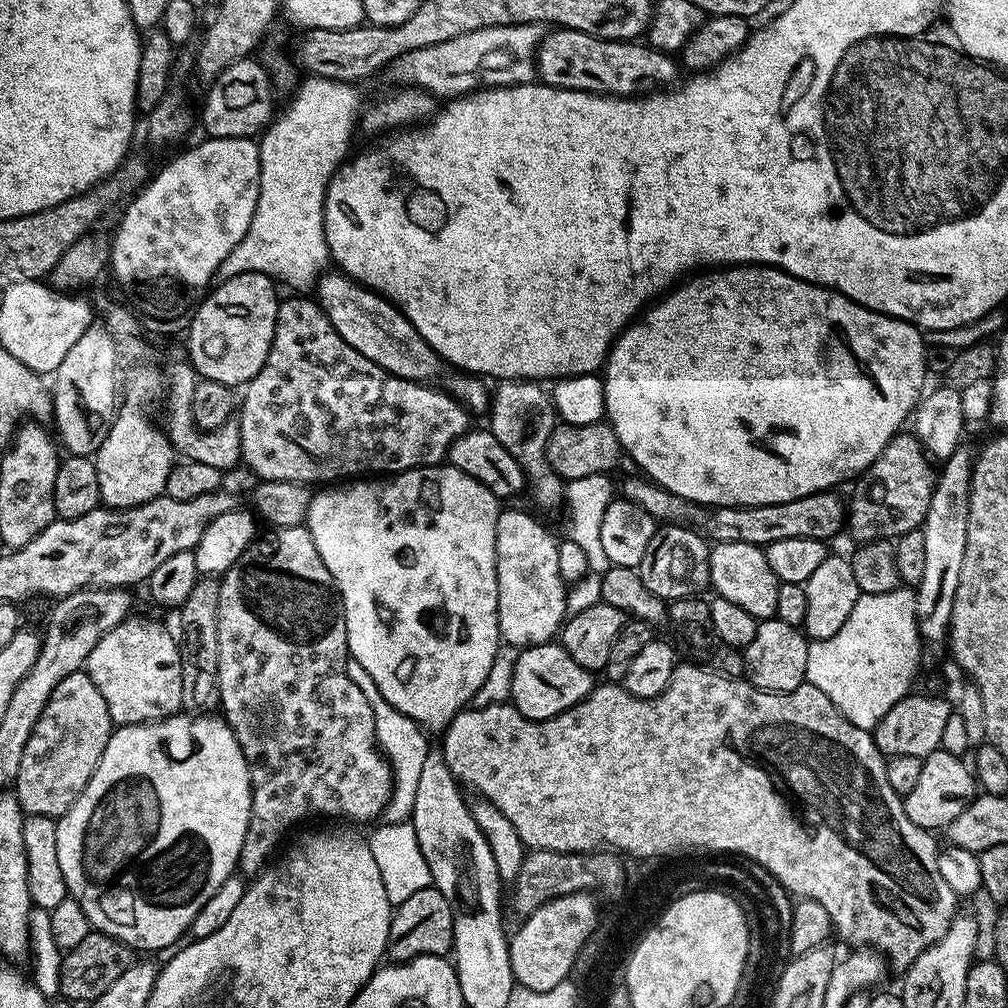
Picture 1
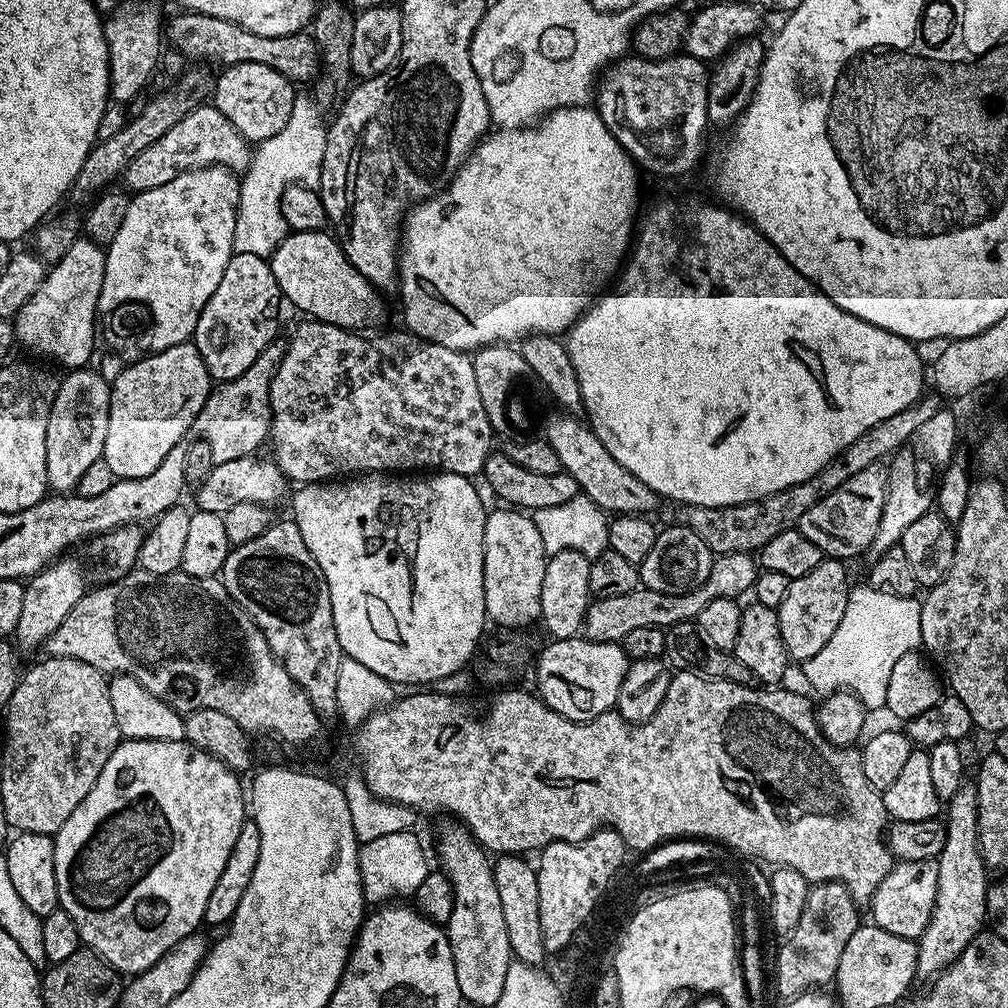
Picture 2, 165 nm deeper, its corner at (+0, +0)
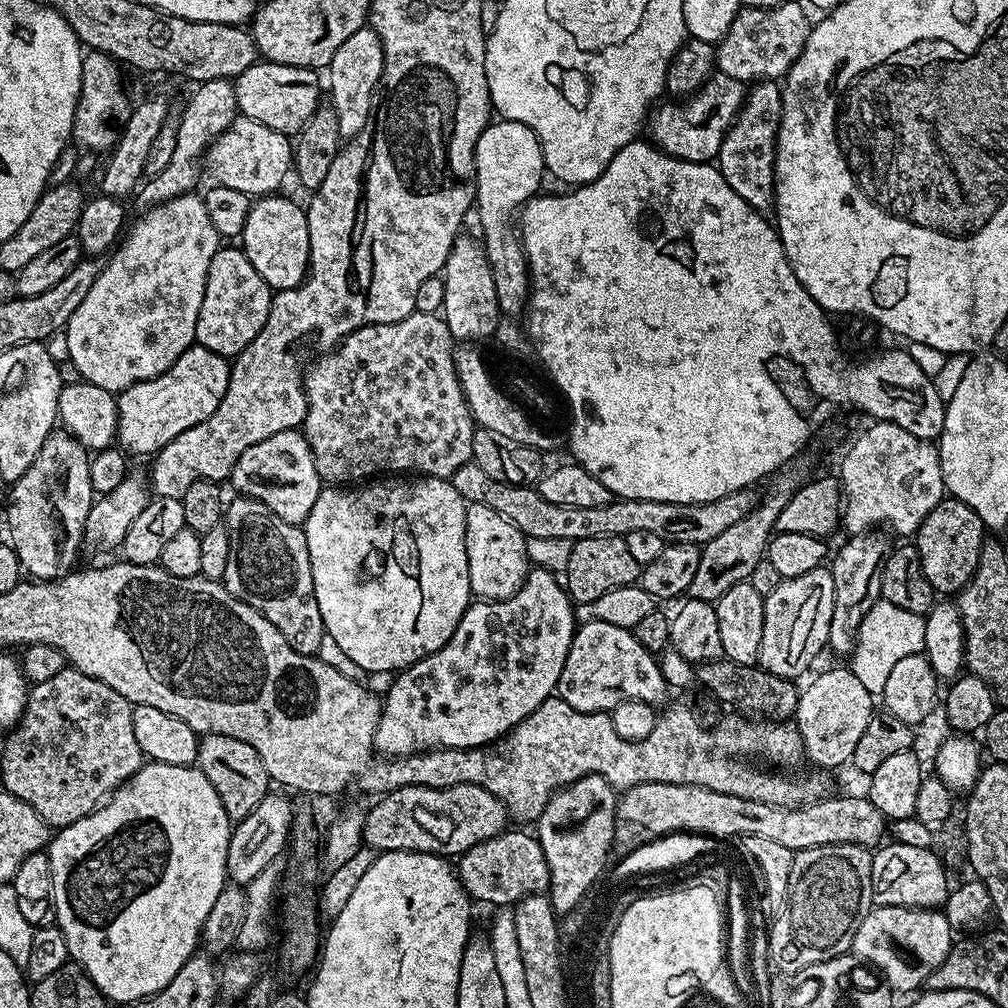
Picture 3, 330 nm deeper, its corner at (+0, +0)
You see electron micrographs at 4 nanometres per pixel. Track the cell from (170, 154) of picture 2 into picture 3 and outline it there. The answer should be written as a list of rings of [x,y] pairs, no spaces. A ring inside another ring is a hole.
[[[237,115],[229,128],[213,144],[209,144],[202,157],[202,168],[213,185],[230,187],[251,198],[259,198],[283,189],[280,187],[284,179],[294,168],[293,147],[293,141],[278,130],[270,130],[270,126],[262,126],[262,122]]]

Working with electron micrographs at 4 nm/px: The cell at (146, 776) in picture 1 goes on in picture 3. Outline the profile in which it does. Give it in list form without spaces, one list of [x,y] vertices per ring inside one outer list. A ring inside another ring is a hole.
[[[145,762],[141,764],[140,768],[133,774],[128,781],[121,784],[107,800],[104,801],[100,807],[95,808],[90,815],[82,818],[78,822],[74,822],[70,826],[59,829],[51,837],[50,843],[46,849],[48,854],[48,861],[50,862],[50,870],[52,871],[52,906],[54,909],[54,924],[62,930],[62,934],[66,938],[66,946],[68,947],[69,957],[75,963],[79,964],[84,969],[85,974],[94,982],[94,986],[98,986],[98,990],[104,995],[105,1001],[112,1000],[120,1006],[126,1006],[135,1000],[145,1000],[148,996],[158,994],[167,986],[170,981],[178,974],[178,970],[182,970],[182,966],[189,960],[191,956],[197,951],[196,943],[199,945],[202,940],[202,933],[204,931],[204,923],[206,922],[206,914],[210,914],[210,910],[214,906],[214,902],[218,899],[218,894],[222,894],[222,890],[226,886],[228,880],[228,871],[226,870],[226,850],[230,846],[230,838],[232,837],[232,830],[234,821],[232,821],[226,814],[226,810],[222,806],[222,798],[218,796],[218,790],[214,790],[214,786],[210,786],[210,778],[206,778],[206,774],[201,772],[196,766],[170,766],[169,764],[158,764],[155,762]]]

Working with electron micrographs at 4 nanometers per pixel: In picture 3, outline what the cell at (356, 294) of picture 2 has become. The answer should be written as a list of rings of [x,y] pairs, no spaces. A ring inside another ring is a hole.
[[[284,194],[259,197],[251,205],[249,216],[242,226],[242,247],[246,258],[250,258],[254,270],[258,270],[258,274],[273,290],[301,284],[310,262],[310,234],[305,209],[280,195]]]

